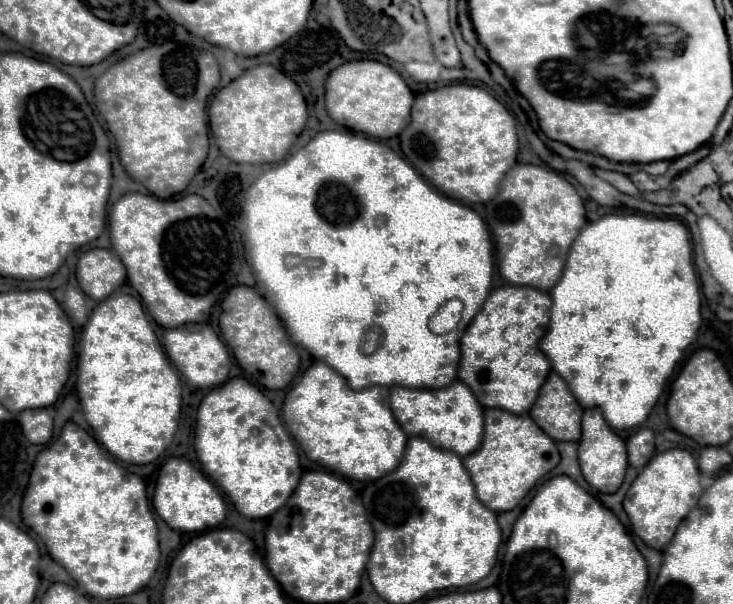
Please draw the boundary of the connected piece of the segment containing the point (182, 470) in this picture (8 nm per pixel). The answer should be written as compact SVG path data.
M170 458L158 476L154 498L152 498L156 514L174 530L180 532L208 532L220 526L226 520L228 508L220 490L210 482L210 478L192 466L184 458Z

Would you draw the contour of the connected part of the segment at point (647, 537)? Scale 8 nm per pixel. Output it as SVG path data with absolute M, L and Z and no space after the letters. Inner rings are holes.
M672 448L666 452L656 454L644 470L638 474L638 478L632 482L630 490L624 498L624 510L630 518L632 530L638 538L642 538L644 544L650 548L662 550L674 536L680 520L698 506L698 498L702 494L700 486L700 472L696 466L696 460L690 452Z

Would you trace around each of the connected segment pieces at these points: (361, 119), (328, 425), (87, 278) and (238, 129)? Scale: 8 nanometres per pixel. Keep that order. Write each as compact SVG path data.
M352 60L330 72L326 80L326 110L334 122L372 138L398 136L410 124L412 90L388 64L376 60Z
M316 362L286 394L282 416L290 434L312 462L344 478L378 480L400 464L408 442L408 436L394 422L388 398L388 388L352 390L336 370L324 362Z
M94 248L80 256L76 278L84 294L92 300L104 300L126 280L126 268L112 250Z
M260 64L222 88L214 96L208 114L210 130L226 158L232 162L272 164L288 154L292 142L306 124L308 108L294 80L270 64Z

